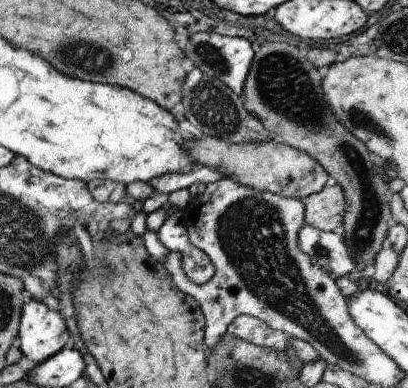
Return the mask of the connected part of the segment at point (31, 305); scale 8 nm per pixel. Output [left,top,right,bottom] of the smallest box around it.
[21,298,70,364]

